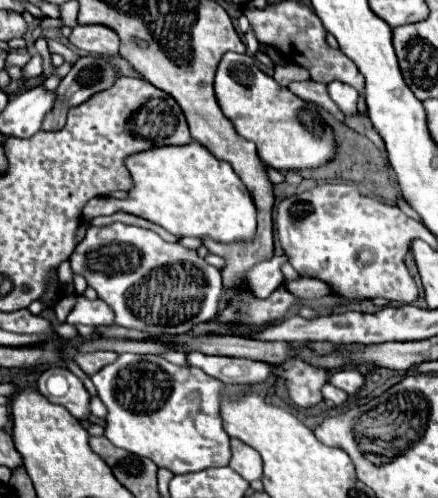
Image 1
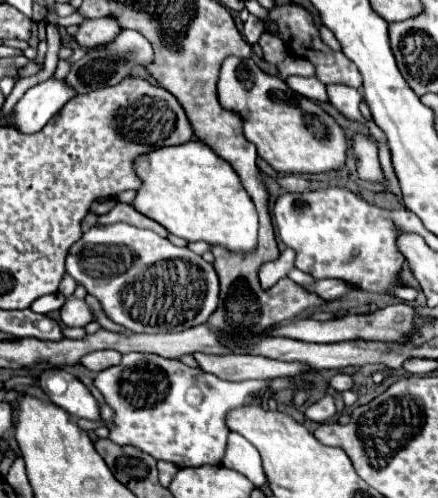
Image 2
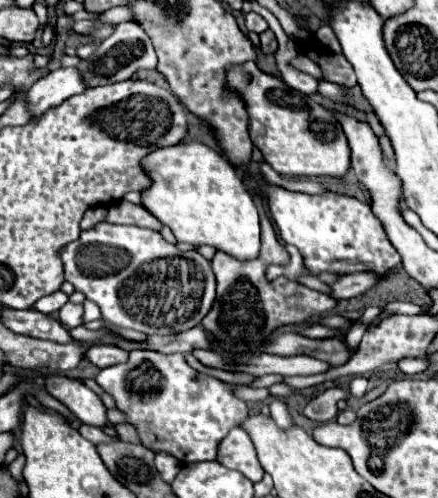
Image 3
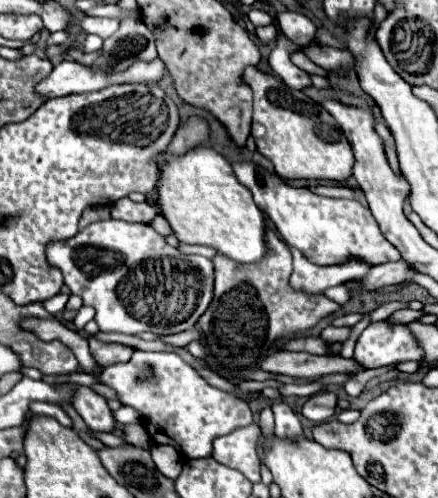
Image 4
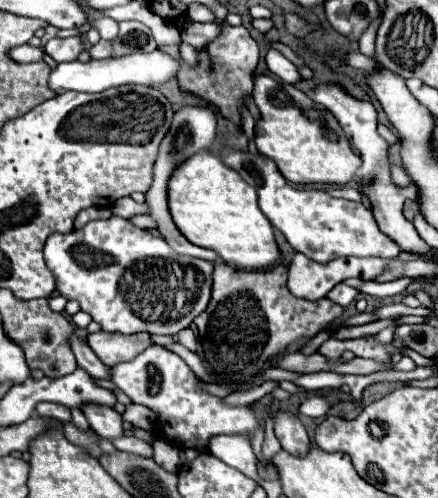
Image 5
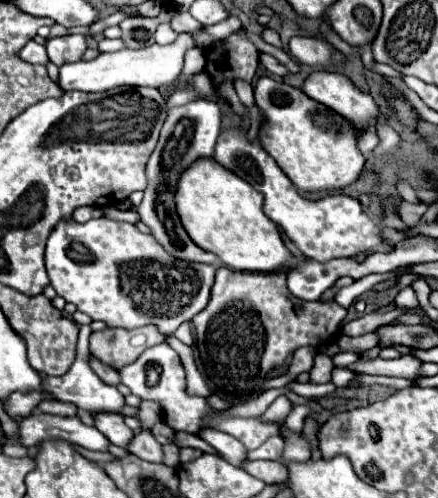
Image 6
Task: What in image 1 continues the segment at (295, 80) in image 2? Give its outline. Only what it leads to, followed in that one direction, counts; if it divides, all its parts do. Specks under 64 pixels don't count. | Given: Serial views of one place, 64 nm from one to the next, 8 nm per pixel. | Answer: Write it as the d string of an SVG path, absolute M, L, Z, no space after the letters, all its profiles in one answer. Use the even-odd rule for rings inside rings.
M306 80L306 82L292 82L292 84L288 84L288 88L290 88L296 96L300 96L302 100L312 102L312 104L316 104L316 106L322 106L322 108L326 108L328 112L332 112L338 120L344 120L344 116L340 114L338 106L336 106L336 104L332 102L332 98L328 96L328 90L326 90L324 84L314 82L314 80Z

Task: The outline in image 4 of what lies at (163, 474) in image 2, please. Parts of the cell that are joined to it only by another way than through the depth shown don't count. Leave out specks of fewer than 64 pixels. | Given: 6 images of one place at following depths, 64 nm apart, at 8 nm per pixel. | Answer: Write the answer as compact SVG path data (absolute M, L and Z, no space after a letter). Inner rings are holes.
M152 444L150 446L150 452L152 452L152 460L156 464L156 468L168 476L168 478L176 478L182 470L182 464L184 464L184 458L180 454L176 454L176 450L172 446L160 446L160 444Z

